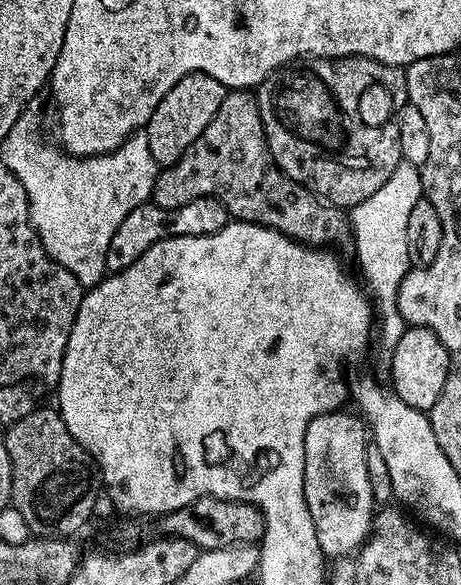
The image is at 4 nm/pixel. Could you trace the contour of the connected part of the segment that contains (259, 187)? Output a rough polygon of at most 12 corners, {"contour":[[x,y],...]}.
{"contour":[[228,91],[150,203],[217,198],[228,217],[308,246],[348,213],[275,167],[258,99]]}

